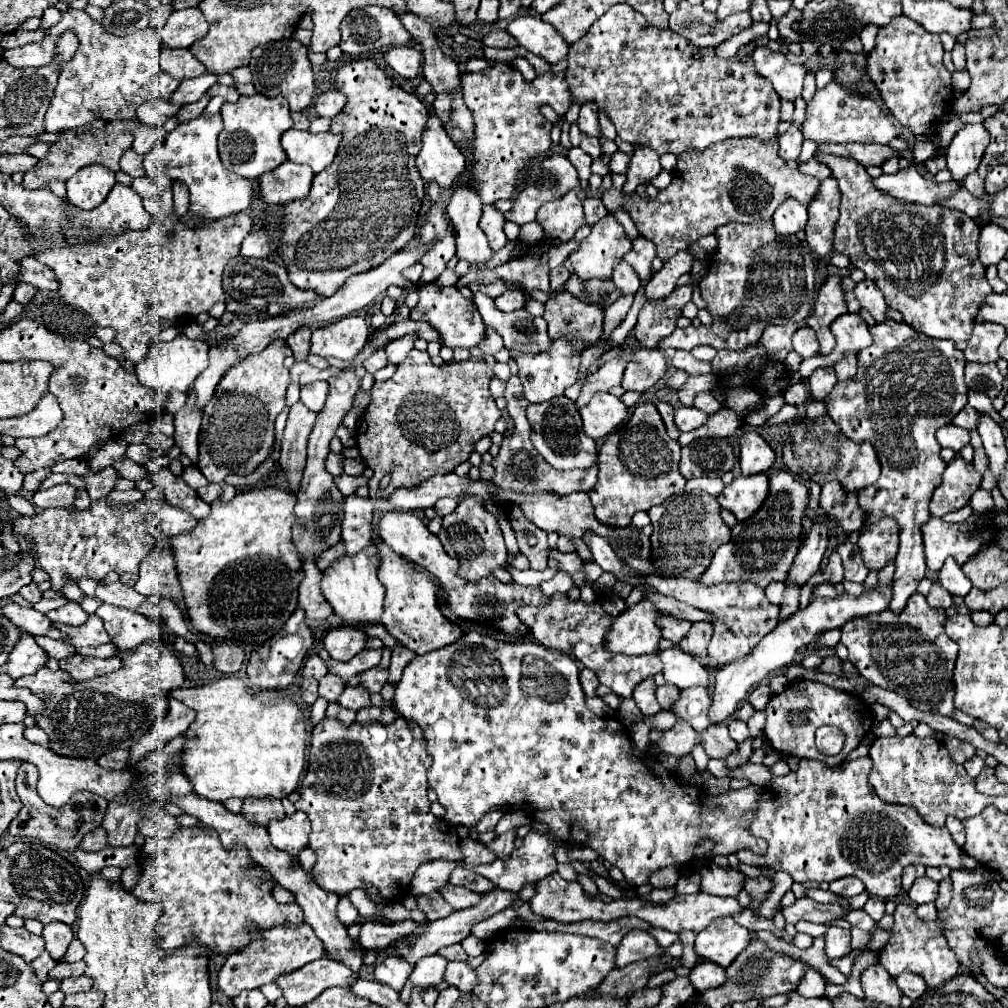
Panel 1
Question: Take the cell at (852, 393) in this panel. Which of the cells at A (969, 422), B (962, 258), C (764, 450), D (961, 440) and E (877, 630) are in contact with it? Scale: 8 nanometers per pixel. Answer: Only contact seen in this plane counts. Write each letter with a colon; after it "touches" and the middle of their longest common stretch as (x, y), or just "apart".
A: touches (957, 413)
B: touches (932, 336)
C: apart
D: touches (936, 436)
E: touches (904, 606)

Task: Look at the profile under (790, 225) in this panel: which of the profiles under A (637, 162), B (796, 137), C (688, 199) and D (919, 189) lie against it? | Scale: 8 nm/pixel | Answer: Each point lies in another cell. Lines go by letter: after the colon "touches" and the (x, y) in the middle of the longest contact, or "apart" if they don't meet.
A: apart
B: apart
C: touches (784, 200)
D: apart

